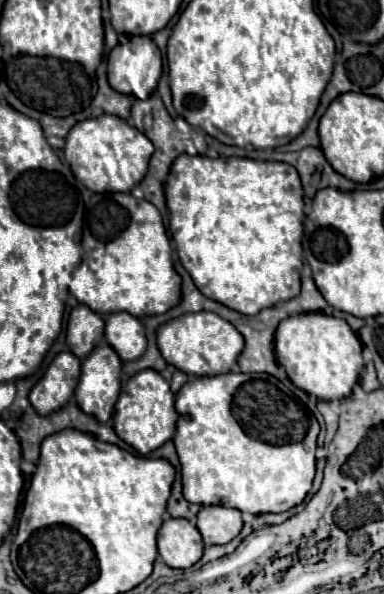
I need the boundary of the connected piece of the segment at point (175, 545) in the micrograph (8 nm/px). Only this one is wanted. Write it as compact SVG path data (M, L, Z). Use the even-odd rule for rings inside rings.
M171 517L163 521L157 535L157 547L161 559L175 569L187 569L203 555L201 533L187 519Z

